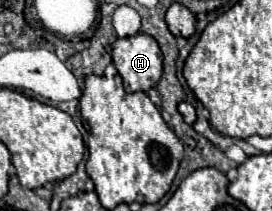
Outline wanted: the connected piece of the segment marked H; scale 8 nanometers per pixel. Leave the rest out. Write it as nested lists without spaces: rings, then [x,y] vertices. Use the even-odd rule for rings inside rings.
[[[148,34],[118,38],[112,46],[112,62],[128,92],[148,92],[162,76],[162,52],[158,42]]]

